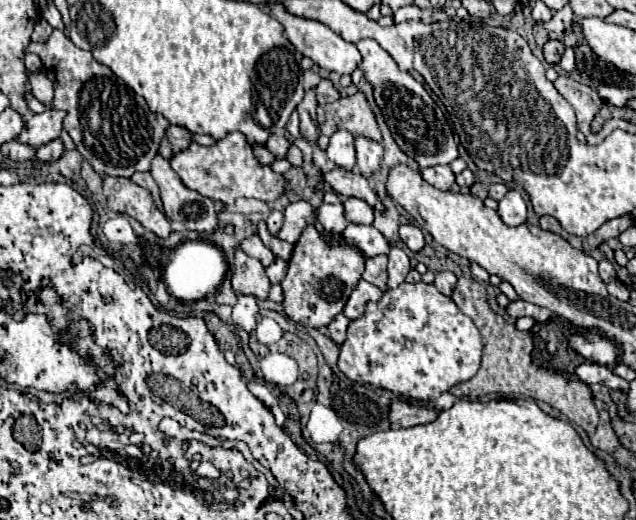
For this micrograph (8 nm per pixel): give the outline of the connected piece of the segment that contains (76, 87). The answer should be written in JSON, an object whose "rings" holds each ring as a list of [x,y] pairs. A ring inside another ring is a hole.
{"rings":[[[54,30],[44,44],[32,42],[25,53],[35,53],[42,58],[44,74],[54,82],[52,106],[66,112],[64,128],[74,140],[76,150],[100,176],[130,178],[134,172],[150,170],[152,158],[158,154],[160,140],[168,128],[162,114],[150,112],[142,96],[128,90],[108,66],[102,66],[90,52],[74,46],[60,30]]]}

